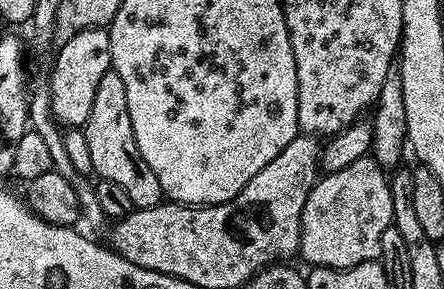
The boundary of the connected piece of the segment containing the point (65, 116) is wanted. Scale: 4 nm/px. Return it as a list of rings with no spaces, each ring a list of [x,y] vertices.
[[[87,28],[65,44],[59,45],[60,53],[50,69],[50,102],[52,115],[61,125],[83,126],[90,118],[90,110],[94,107],[94,90],[98,90],[98,82],[102,82],[102,74],[112,67],[110,54],[110,38],[107,28]]]

